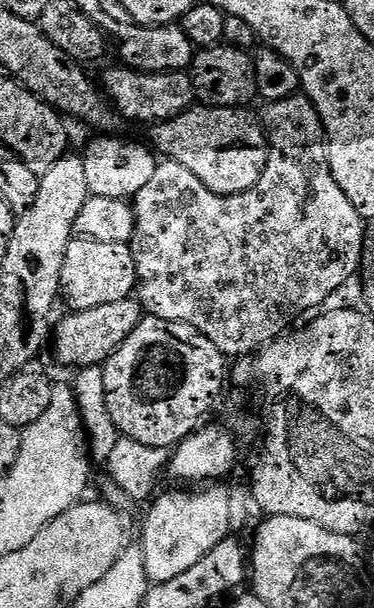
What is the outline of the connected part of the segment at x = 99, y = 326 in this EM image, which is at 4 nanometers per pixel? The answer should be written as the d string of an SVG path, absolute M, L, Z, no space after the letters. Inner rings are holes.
M135 298L122 302L106 302L106 306L72 312L61 324L59 321L55 325L56 356L64 364L76 364L77 369L103 365L118 350L118 346L122 346L122 342L126 342L126 338L134 334L141 319L142 309L139 300Z

